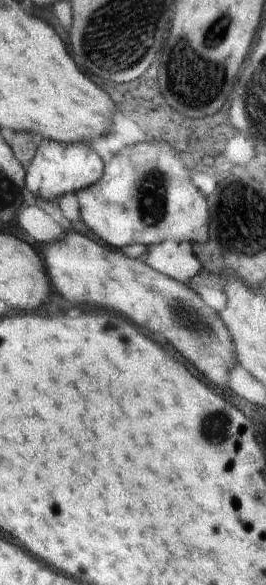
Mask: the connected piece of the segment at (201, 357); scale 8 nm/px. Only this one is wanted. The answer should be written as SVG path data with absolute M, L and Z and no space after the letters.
M75 231L66 233L59 243L43 245L43 255L43 265L53 289L59 291L69 303L89 303L119 313L161 343L172 345L206 379L228 391L227 373L231 367L240 365L233 337L217 311L207 306L193 289L153 270L137 258L111 251L91 241L91 236L87 239Z

